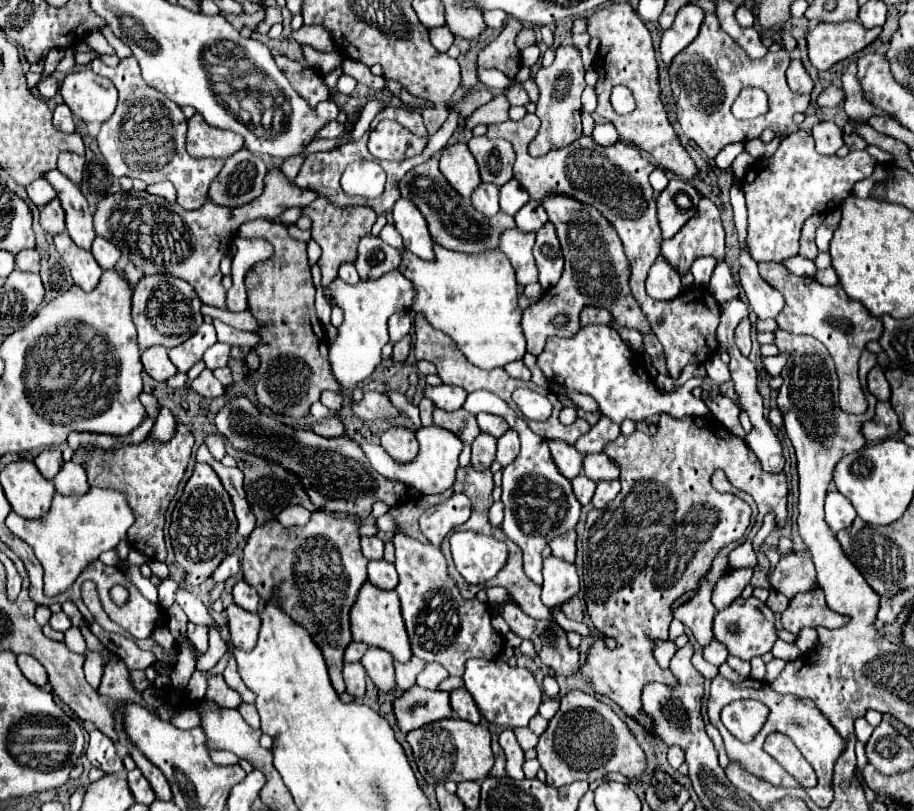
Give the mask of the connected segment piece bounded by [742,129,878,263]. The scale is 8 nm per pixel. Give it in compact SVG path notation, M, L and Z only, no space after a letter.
M796 131L782 137L780 147L768 159L758 159L742 179L748 205L748 245L754 261L788 259L798 253L798 239L804 221L814 213L836 209L856 181L874 173L878 161L868 151L850 151L846 157L826 157L814 149L812 133Z

